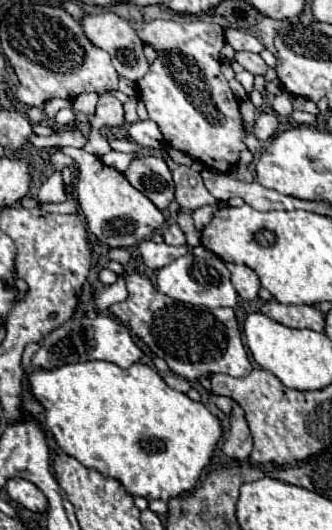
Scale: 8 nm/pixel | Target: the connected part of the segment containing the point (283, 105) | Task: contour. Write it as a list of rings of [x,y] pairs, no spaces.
[[[286,95],[274,97],[274,111],[276,111],[278,115],[290,115],[290,113],[292,113],[292,103],[290,103],[290,99],[288,99]]]

